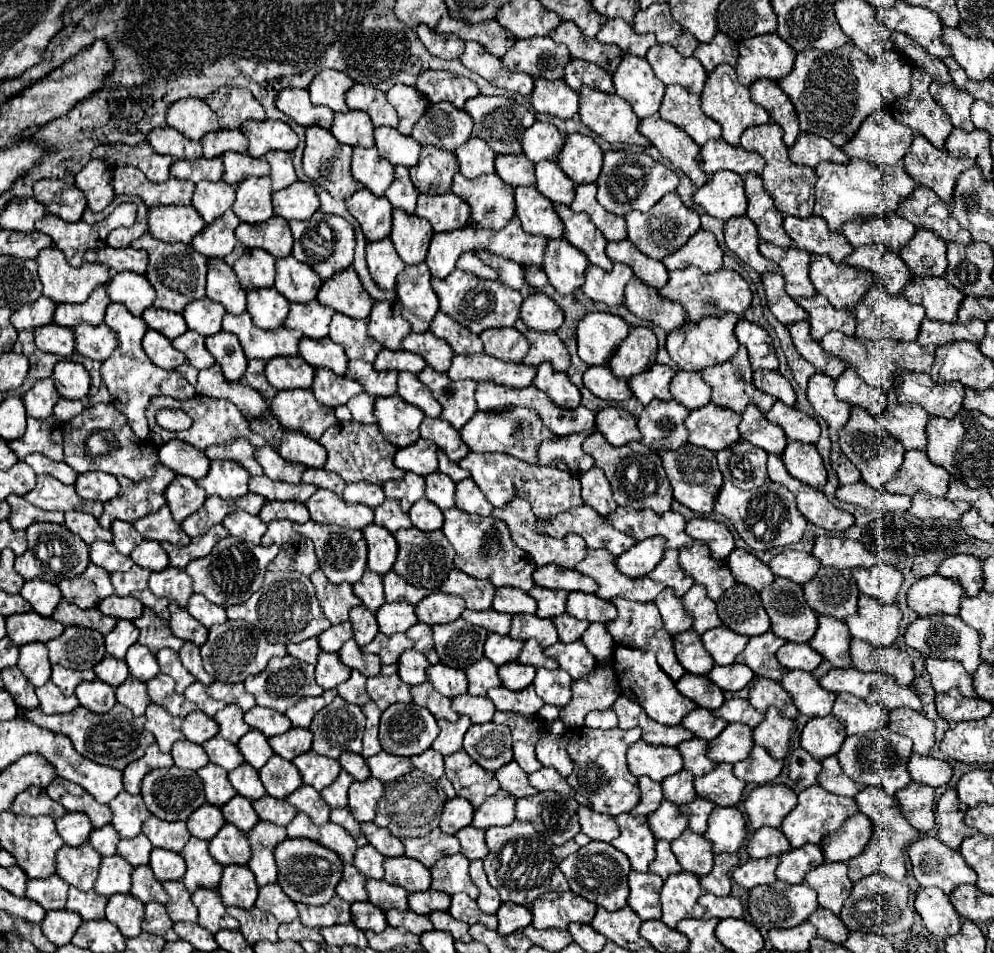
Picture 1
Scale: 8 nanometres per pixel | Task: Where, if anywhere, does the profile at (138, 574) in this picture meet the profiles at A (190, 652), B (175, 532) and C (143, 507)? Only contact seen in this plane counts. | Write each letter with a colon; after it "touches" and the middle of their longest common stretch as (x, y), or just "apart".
A: apart
B: apart
C: apart

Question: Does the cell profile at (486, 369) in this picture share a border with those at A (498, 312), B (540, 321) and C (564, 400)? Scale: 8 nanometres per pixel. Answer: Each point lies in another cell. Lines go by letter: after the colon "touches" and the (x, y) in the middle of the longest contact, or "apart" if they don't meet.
A: apart
B: apart
C: touches (534, 376)

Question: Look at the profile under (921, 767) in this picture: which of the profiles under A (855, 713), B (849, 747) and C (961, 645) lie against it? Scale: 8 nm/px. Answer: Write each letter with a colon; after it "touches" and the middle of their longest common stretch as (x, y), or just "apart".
A: apart
B: touches (908, 768)
C: apart

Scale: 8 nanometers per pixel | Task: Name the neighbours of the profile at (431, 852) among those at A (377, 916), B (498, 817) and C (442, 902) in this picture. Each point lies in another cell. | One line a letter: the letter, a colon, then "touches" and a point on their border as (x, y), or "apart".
A: apart
B: apart
C: apart

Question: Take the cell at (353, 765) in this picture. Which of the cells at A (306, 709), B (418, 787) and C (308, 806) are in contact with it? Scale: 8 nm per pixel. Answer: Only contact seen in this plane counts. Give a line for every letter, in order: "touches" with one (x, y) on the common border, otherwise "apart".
A: apart
B: apart
C: apart

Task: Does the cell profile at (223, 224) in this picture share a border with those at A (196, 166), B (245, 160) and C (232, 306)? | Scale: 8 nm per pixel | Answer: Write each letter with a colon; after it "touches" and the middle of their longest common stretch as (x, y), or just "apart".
A: apart
B: apart
C: touches (215, 257)

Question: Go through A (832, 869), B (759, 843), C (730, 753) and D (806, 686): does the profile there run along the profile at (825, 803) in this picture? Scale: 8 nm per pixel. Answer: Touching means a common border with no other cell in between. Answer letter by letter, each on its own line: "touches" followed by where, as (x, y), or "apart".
A: apart
B: touches (786, 837)
C: apart
D: apart

